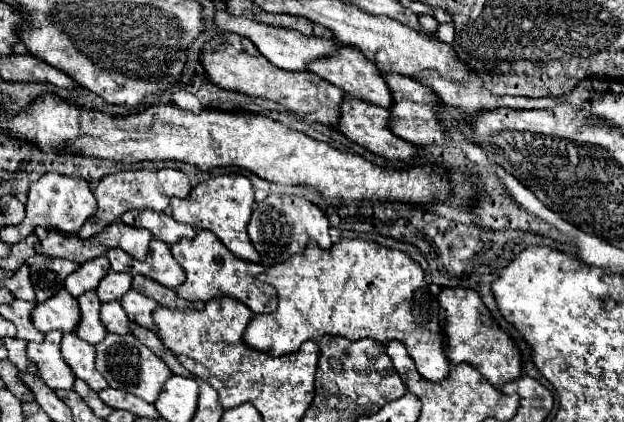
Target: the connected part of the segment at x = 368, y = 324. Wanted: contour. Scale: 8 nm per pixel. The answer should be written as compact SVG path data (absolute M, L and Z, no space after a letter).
M342 239L324 251L314 241L310 241L302 255L294 255L292 259L270 267L264 277L260 277L260 281L272 283L276 287L278 309L268 315L254 315L248 323L242 339L252 349L266 351L270 355L288 355L298 351L304 341L318 341L324 335L342 335L350 341L374 339L382 343L398 339L406 343L408 353L424 379L440 381L450 373L446 333L440 323L438 299L428 291L422 267L410 255L398 249L388 249L364 239Z

